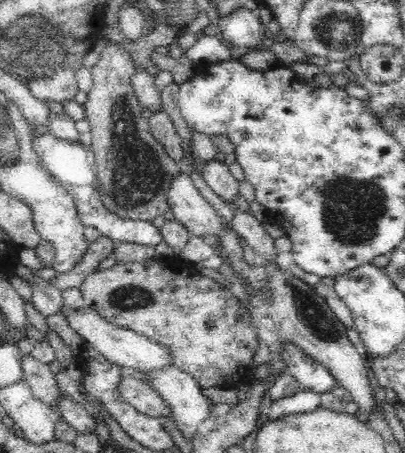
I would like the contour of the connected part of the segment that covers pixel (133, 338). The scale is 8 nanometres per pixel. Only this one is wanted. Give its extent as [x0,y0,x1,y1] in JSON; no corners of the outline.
[61,306,173,371]

